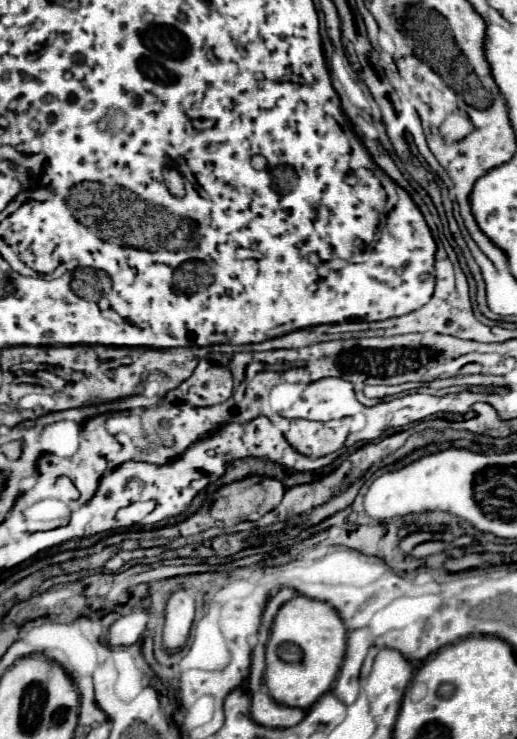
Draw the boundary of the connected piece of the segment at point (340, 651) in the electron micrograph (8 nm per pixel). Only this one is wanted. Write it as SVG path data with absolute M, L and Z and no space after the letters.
M297 596L295 600L283 604L283 608L279 610L279 614L273 622L269 642L267 642L265 684L269 688L271 698L277 704L291 704L293 708L309 710L325 692L331 690L335 676L341 668L345 650L347 650L347 628L339 620L339 614L331 606L327 606L325 602L311 600L307 596Z

